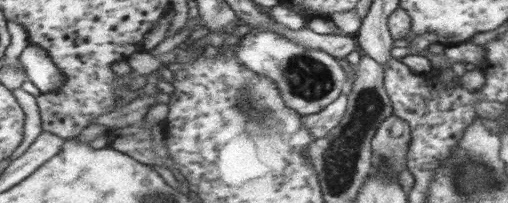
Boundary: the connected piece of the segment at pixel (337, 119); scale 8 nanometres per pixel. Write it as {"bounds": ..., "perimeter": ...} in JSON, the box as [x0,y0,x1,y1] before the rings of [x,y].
{"bounds":[303,93,349,140],"perimeter":[[[342,93],[338,100],[328,105],[322,112],[303,116],[305,126],[315,140],[327,137],[334,127],[337,127],[346,116],[349,94]]]}

